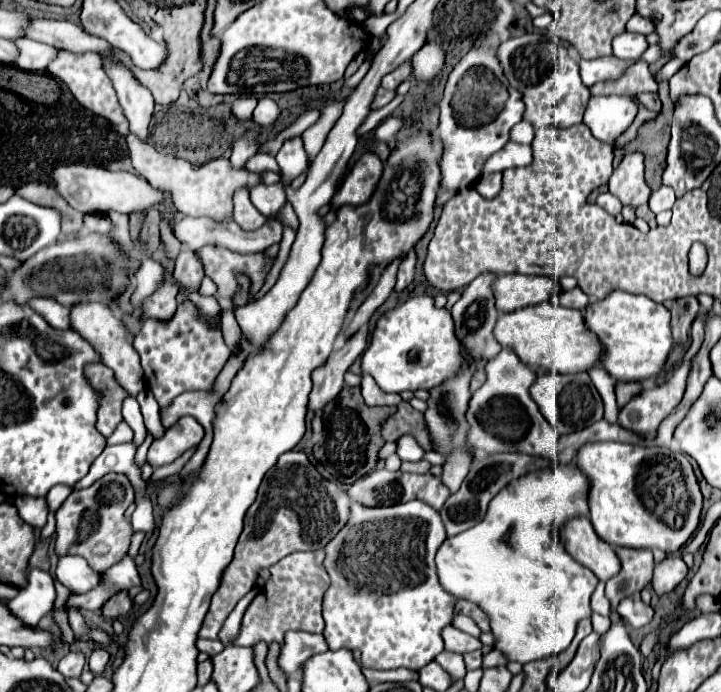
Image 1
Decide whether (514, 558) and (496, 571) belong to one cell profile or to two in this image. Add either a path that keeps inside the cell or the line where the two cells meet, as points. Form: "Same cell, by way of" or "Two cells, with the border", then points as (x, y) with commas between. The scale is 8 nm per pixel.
Same cell, by way of (507, 568)

